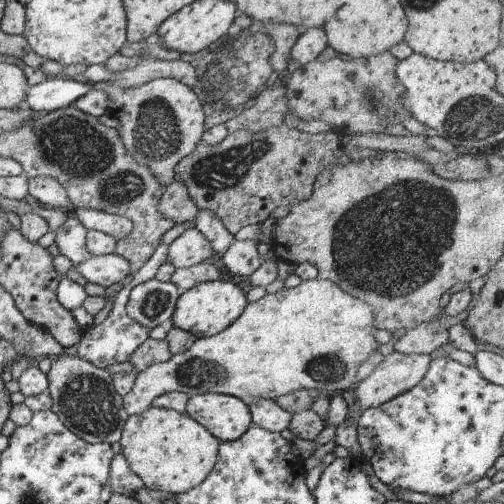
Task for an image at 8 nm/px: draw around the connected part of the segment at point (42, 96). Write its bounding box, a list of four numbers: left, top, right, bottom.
[26,76,94,113]

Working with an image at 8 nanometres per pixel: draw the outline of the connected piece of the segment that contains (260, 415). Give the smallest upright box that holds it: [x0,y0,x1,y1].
[248,398,292,433]

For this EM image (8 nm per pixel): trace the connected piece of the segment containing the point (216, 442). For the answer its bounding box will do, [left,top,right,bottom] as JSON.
[119,406,220,495]

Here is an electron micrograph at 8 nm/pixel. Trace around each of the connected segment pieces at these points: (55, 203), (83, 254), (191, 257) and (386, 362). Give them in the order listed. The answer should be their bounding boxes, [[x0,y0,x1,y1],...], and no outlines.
[[28,176,71,212],[55,215,92,266],[166,224,215,269],[354,351,430,410]]

